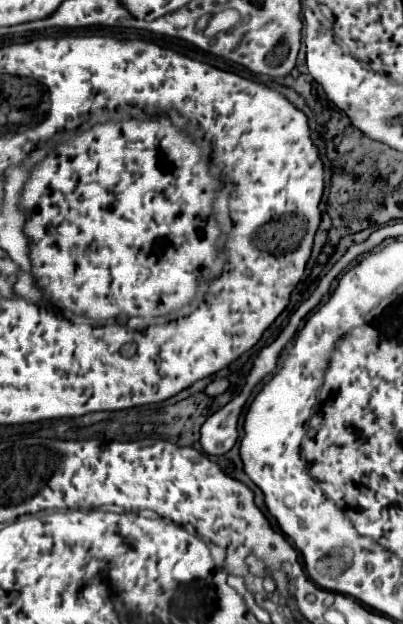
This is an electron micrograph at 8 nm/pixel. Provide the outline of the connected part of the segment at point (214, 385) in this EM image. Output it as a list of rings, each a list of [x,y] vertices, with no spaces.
[[[214,379],[214,381],[210,381],[210,383],[206,385],[204,393],[206,393],[206,395],[210,395],[210,397],[214,397],[214,395],[224,393],[226,389],[228,389],[228,381],[226,381],[226,379]]]

